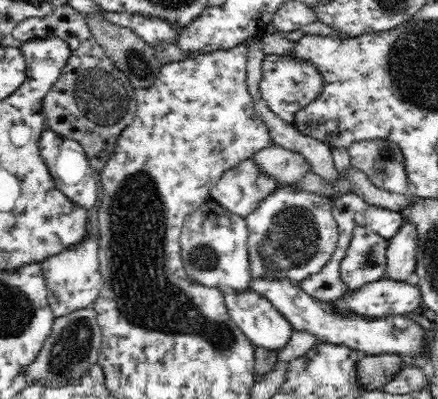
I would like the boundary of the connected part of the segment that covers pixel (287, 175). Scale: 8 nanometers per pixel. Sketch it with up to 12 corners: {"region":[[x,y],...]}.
{"region":[[275,144],[256,153],[265,175],[285,185],[313,171],[303,154]]}

